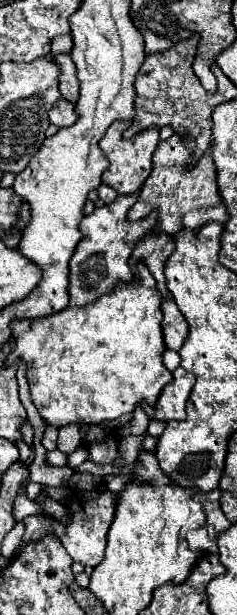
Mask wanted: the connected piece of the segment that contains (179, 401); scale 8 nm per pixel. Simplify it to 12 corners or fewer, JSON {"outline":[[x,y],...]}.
{"outline":[[174,370],[174,380],[154,406],[144,404],[150,418],[184,420],[194,374]]}

